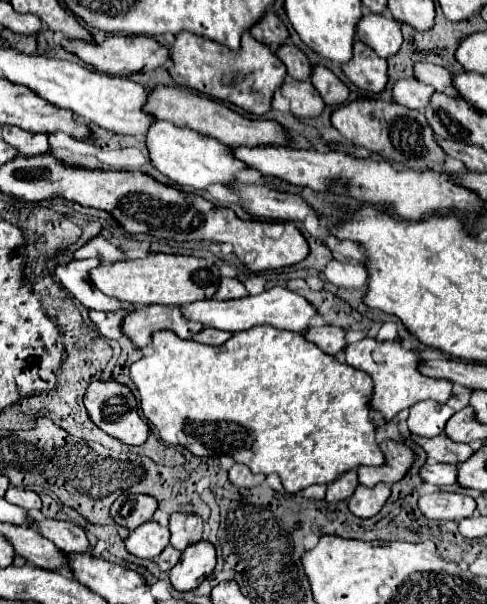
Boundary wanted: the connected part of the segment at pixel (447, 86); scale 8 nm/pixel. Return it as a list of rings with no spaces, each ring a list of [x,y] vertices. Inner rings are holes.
[[[415,63],[415,77],[427,85],[431,85],[435,91],[441,91],[441,93],[451,93],[451,97],[457,97],[457,89],[453,87],[453,75],[439,67],[439,65],[431,65],[431,63]]]

